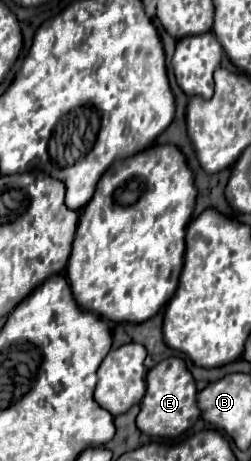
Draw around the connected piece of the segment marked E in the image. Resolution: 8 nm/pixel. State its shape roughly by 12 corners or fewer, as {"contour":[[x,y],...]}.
{"contour":[[178,357],[146,375],[136,425],[178,437],[200,409],[196,381]]}

